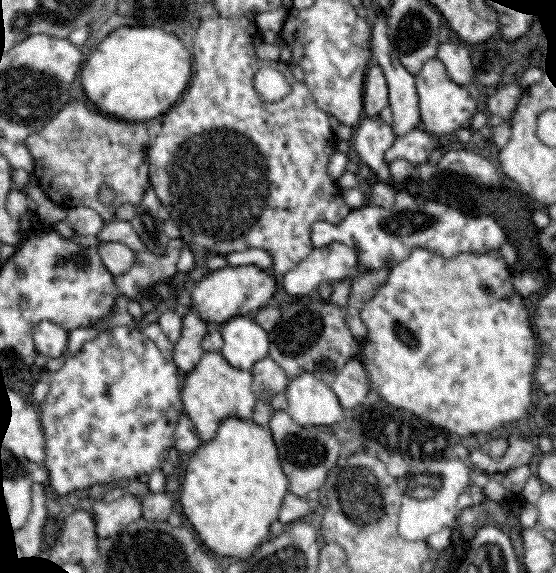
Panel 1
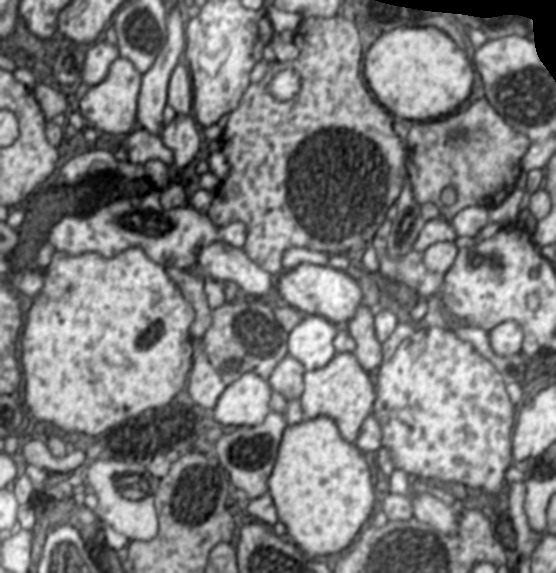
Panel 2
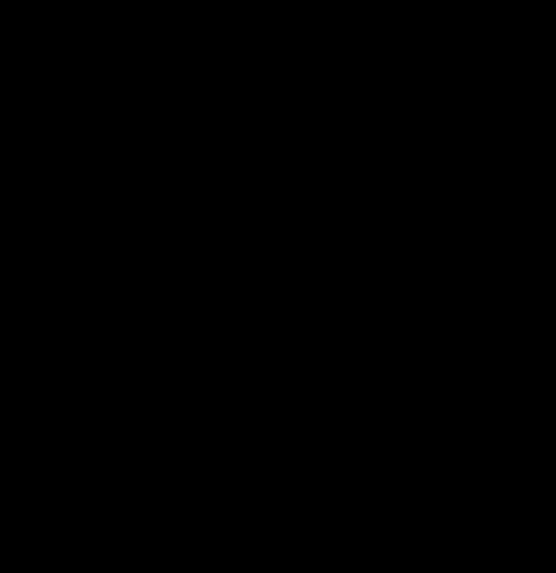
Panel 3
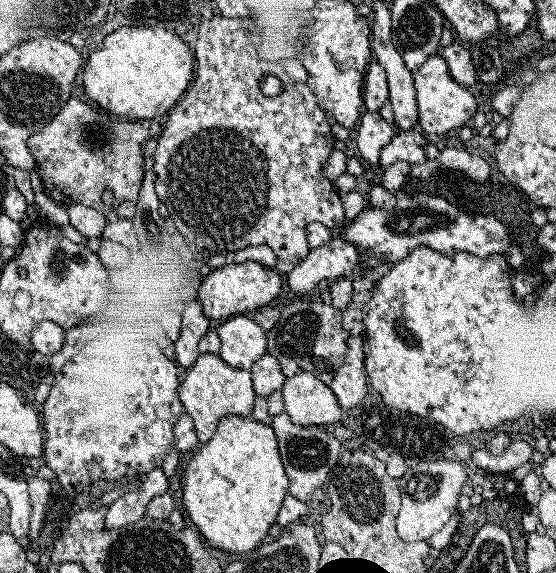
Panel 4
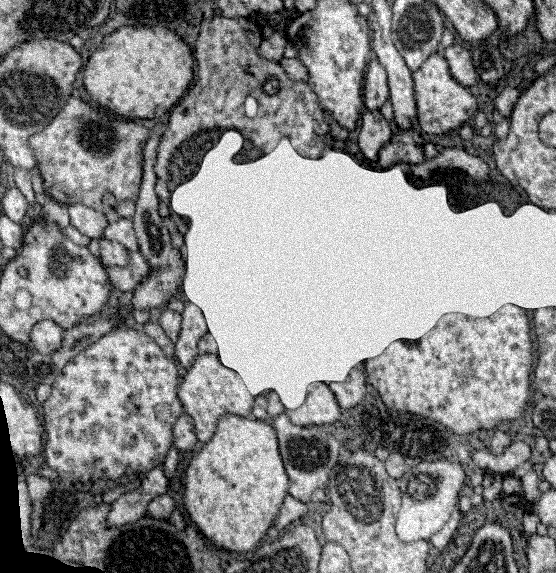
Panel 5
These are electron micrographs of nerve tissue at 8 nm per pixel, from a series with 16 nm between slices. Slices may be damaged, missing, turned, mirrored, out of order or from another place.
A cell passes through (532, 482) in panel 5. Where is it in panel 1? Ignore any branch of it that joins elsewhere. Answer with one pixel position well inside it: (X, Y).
(533, 490)

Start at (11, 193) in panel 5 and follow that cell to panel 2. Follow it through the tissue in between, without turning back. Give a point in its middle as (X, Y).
(540, 204)

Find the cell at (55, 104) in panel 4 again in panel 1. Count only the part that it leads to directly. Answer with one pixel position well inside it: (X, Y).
(24, 90)

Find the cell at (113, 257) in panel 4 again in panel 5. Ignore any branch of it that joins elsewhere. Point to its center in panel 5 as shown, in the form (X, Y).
(113, 254)

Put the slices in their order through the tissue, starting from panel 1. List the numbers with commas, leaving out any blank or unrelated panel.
1, 2, 4, 5

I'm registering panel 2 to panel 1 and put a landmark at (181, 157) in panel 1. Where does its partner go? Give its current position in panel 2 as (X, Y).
(374, 157)

